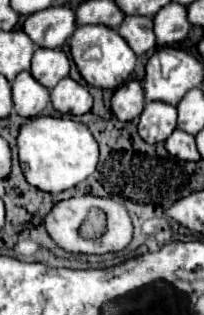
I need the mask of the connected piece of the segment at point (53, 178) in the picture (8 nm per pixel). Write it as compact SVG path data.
M36 117L20 125L18 159L26 181L48 193L60 193L84 181L98 165L98 143L84 123L64 117Z

